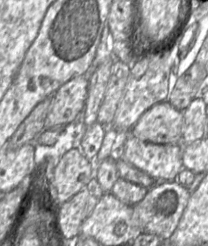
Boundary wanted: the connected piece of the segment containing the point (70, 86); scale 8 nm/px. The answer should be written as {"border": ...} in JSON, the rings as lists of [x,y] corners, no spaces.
{"border":[[[84,75],[73,77],[61,85],[52,96],[52,104],[44,123],[45,129],[72,122],[84,108],[87,89],[88,80]]]}

